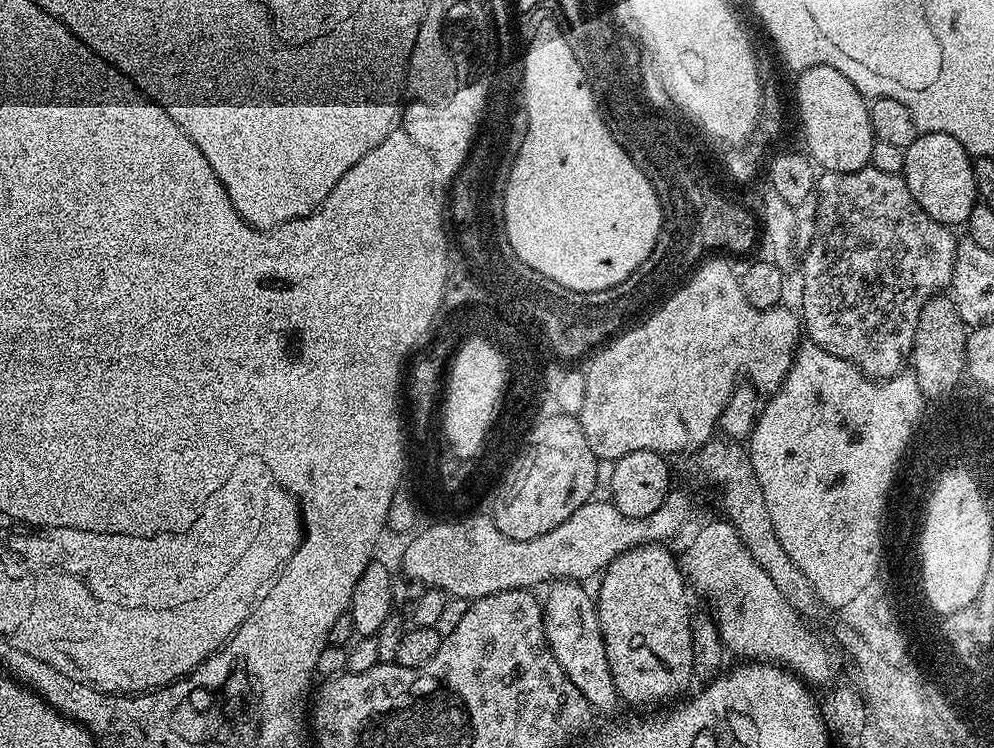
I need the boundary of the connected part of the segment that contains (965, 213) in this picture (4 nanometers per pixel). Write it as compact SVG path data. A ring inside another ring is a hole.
M926 132L917 135L916 141L904 151L904 168L902 175L906 186L910 186L910 194L914 194L914 202L930 214L940 224L949 226L967 225L970 210L978 203L974 186L973 157L950 134Z

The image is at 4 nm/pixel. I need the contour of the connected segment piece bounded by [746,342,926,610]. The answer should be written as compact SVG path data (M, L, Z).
M811 342L801 343L800 347L796 350L796 356L792 360L789 372L786 374L784 380L779 386L779 389L767 397L766 403L761 407L760 415L756 417L756 425L752 431L752 435L748 437L746 441L746 451L750 462L752 463L752 469L756 475L756 481L758 486L762 490L762 498L766 498L766 514L770 514L770 522L774 526L774 534L778 534L778 542L782 542L782 550L786 550L786 554L790 554L790 558L794 562L794 566L798 566L798 570L802 570L802 574L806 574L806 578L810 580L810 586L814 588L818 594L821 605L830 606L829 609L835 610L840 606L846 606L847 604L853 604L854 598L858 598L858 594L862 592L865 586L870 586L868 579L871 579L872 572L875 572L876 568L876 555L879 551L879 530L880 530L880 517L881 508L884 508L884 488L888 488L888 476L892 476L892 464L897 464L897 457L900 456L904 441L908 439L909 428L912 428L916 414L926 404L926 397L922 394L922 390L918 386L915 375L911 371L905 370L898 376L891 376L888 380L873 380L871 376L865 376L863 370L858 366L854 366L850 362L846 362L846 358L838 358L834 354L830 354L826 350L822 350L817 344Z

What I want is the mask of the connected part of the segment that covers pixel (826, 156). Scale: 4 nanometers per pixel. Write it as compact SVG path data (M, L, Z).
M821 64L799 73L795 79L794 108L796 100L807 155L825 172L853 172L869 167L874 143L869 101L856 89L854 82L834 70L834 66Z

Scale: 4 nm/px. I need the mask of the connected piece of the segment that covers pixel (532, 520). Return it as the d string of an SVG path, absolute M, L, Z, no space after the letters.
M560 416L540 421L531 431L527 451L512 468L503 488L501 506L496 507L500 528L509 536L538 538L566 522L586 501L593 499L598 461L582 434L579 419Z

